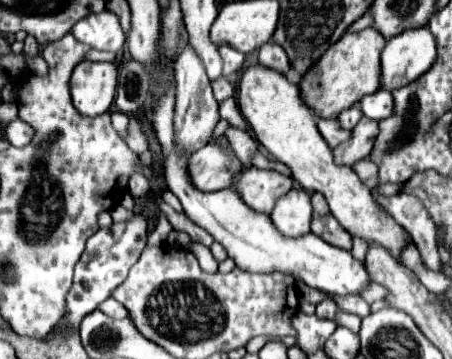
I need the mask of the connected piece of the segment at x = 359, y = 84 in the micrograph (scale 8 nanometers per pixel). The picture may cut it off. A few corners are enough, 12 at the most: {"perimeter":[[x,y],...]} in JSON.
{"perimeter":[[346,33],[304,73],[300,97],[336,119],[378,89],[382,39]]}

